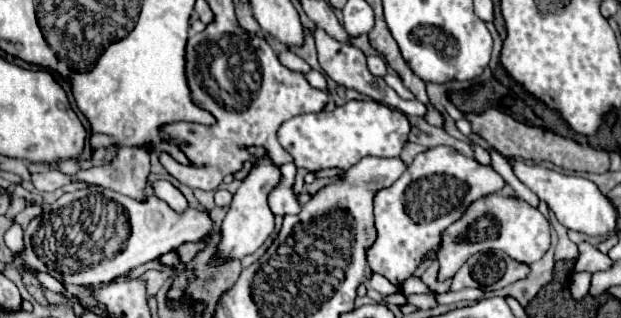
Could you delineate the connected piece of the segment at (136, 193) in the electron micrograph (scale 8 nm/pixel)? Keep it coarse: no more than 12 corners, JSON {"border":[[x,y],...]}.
{"border":[[123,149],[75,179],[145,199],[149,153]]}

